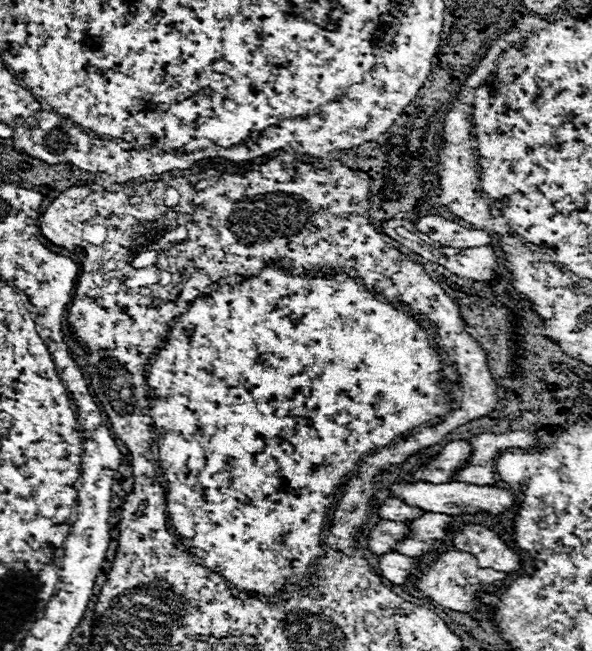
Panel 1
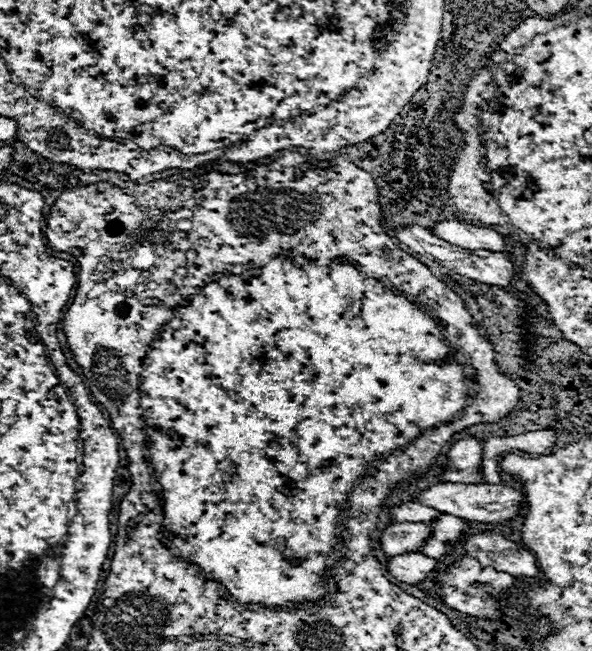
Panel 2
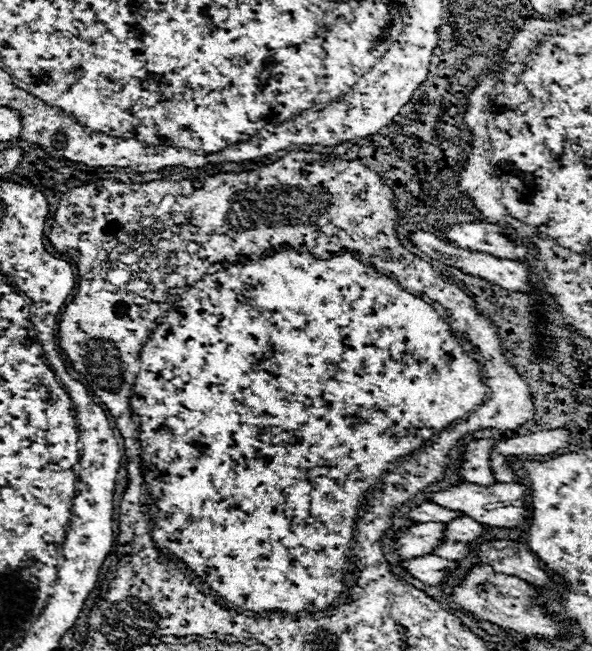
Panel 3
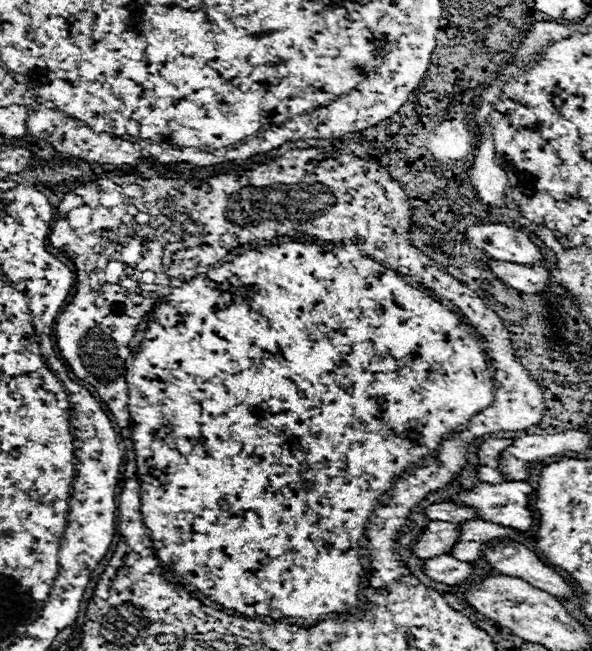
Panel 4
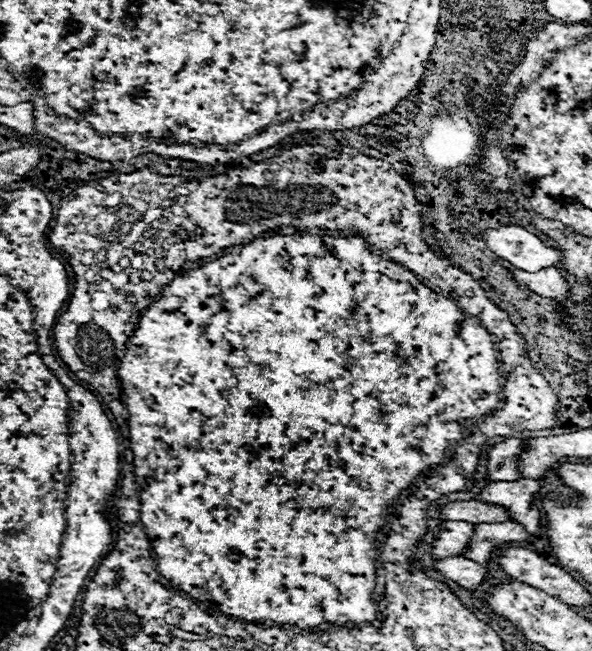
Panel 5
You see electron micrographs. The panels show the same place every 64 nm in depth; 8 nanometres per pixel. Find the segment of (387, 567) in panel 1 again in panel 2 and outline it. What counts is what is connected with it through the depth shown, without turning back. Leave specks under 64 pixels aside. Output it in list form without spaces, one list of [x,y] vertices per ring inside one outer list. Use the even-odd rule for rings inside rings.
[[[400,554],[388,558],[388,572],[406,584],[420,584],[424,582],[434,570],[438,568],[438,560],[426,558],[422,554]]]

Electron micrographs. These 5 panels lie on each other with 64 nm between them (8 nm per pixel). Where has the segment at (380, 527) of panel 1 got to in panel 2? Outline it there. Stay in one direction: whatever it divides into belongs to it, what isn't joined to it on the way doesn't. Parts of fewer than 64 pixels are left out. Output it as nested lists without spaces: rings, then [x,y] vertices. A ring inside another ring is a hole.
[[[400,522],[388,524],[380,534],[380,548],[388,556],[408,554],[422,546],[422,540],[430,536],[430,524],[426,522]]]

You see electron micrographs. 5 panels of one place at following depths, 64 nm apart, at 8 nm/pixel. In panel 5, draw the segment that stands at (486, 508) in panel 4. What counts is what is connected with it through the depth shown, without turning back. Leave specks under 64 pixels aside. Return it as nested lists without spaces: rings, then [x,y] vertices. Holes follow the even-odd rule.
[[[520,478],[514,482],[490,482],[476,494],[478,502],[496,504],[506,508],[512,514],[516,524],[522,524],[530,534],[538,534],[540,524],[540,500],[536,494],[540,492],[540,482],[532,478]]]

